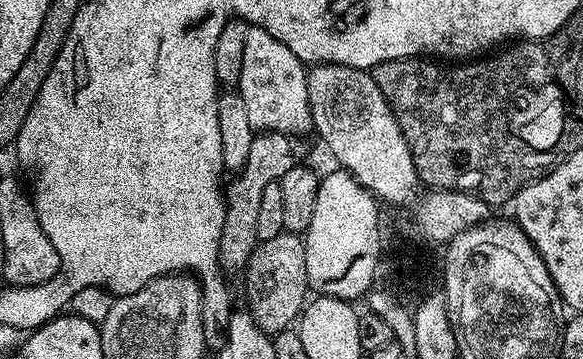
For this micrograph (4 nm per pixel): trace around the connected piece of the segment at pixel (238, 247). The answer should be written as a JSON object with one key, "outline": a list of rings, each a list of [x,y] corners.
{"outline":[[[257,132],[250,143],[250,155],[246,163],[235,174],[232,182],[227,182],[224,193],[224,218],[222,219],[222,239],[220,240],[220,269],[243,270],[250,255],[258,244],[258,210],[261,205],[262,191],[270,183],[279,181],[290,167],[301,164],[308,153],[303,136],[291,137],[289,133]]]}

